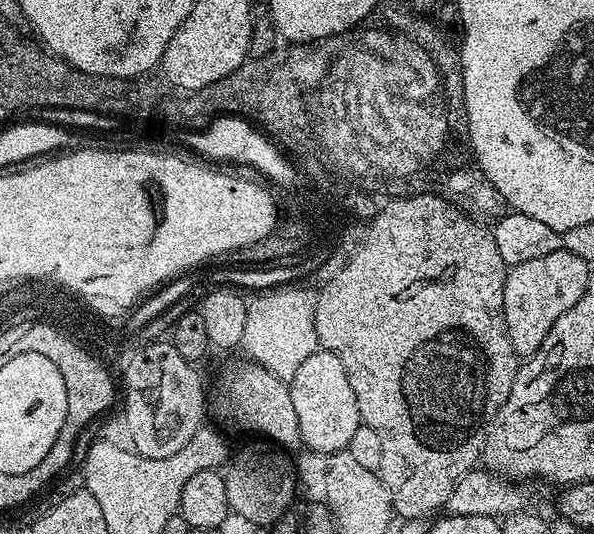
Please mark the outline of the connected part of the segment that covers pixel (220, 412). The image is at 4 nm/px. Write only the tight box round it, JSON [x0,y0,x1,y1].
[216,359,299,450]

